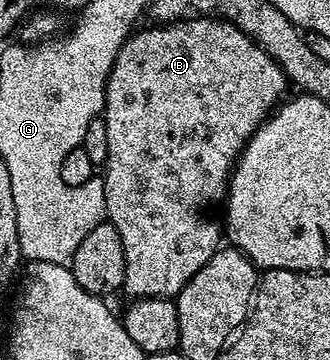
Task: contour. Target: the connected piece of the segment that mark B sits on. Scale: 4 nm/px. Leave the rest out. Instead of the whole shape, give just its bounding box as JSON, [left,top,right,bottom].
[103,16,287,298]

